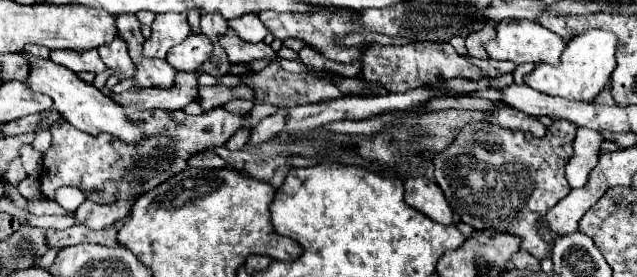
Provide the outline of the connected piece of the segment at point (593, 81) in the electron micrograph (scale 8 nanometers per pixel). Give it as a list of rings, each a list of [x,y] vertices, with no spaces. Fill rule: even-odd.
[[[588,29],[586,33],[576,35],[566,45],[560,57],[560,65],[540,63],[530,75],[526,75],[526,85],[546,95],[558,95],[558,97],[578,99],[578,101],[592,101],[608,85],[610,75],[616,69],[616,57],[614,57],[616,45],[618,45],[618,37],[612,31]]]

